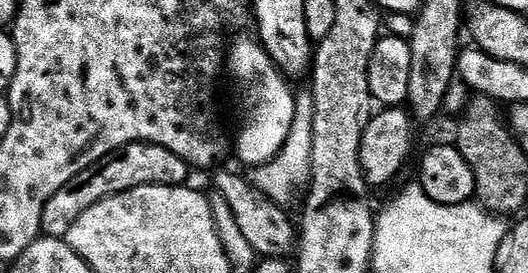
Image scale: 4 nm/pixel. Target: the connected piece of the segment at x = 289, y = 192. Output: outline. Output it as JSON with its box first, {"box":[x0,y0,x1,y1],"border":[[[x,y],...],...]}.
{"box":[248,74,316,242],"border":[[[312,74],[308,78],[304,100],[302,98],[296,107],[288,139],[283,142],[281,149],[282,156],[278,157],[274,164],[266,162],[255,165],[258,167],[251,167],[248,177],[251,184],[276,205],[295,213],[294,228],[299,242],[304,239],[304,216],[308,216],[308,200],[312,200],[312,192],[316,192],[316,77]]]}

